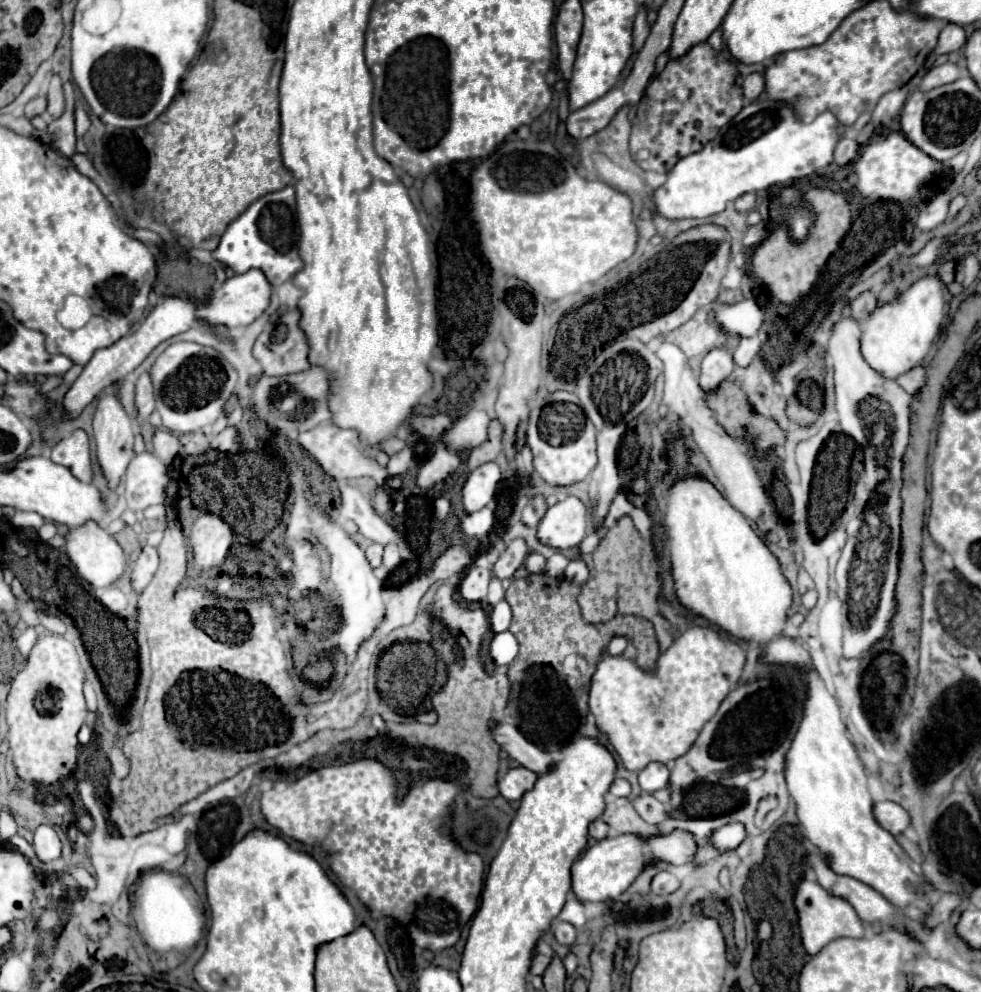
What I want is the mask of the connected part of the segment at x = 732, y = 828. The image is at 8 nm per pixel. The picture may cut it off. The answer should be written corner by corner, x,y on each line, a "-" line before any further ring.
726,823
720,829
712,831
708,841
714,849
726,853
726,851
734,851
742,845
742,841
746,839
746,829
742,823

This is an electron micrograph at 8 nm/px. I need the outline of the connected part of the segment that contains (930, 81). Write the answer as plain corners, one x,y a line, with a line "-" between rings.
944,63
944,65
938,65
938,67
932,67
922,83
920,83
920,91
930,91
930,89
936,89
940,85
946,85
946,83
952,83
960,77
960,67
954,65
954,63

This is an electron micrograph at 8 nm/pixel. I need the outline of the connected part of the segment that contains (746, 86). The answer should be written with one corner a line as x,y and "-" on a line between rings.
760,73
748,75
744,79
744,83
742,83
742,91
744,91
744,99
746,101
756,101
762,95
762,91
764,91
764,79
762,79
762,75

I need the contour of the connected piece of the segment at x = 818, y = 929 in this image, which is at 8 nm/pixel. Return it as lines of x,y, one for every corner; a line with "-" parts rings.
810,879
798,881
796,895
794,895
794,907
796,907
796,913
798,913
802,945
810,955
816,955
832,939
838,939
838,937
864,937
864,927
862,927
862,921
856,915
854,907
848,901
830,895
816,881
810,881

